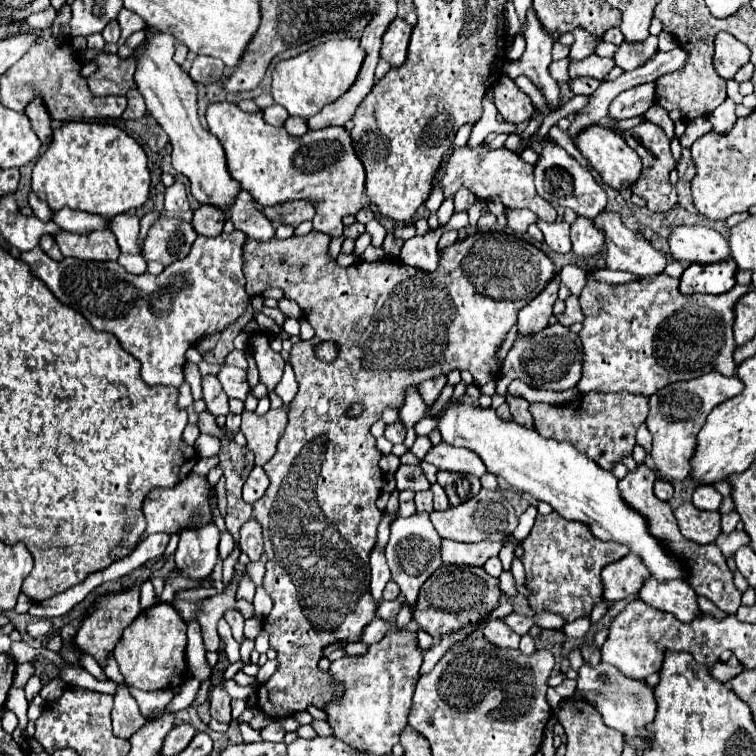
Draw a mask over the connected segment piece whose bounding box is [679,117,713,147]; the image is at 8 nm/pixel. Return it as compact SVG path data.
M699 117L699 119L693 119L691 123L687 123L687 129L685 129L685 133L679 137L679 141L681 141L681 147L691 147L701 135L705 135L705 133L709 133L713 129L713 125L711 125L711 121L707 119L707 117Z

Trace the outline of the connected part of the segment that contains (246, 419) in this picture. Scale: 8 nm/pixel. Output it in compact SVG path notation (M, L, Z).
M269 409L263 417L251 411L241 413L241 433L255 455L255 465L265 465L275 455L285 427L287 413L283 409Z

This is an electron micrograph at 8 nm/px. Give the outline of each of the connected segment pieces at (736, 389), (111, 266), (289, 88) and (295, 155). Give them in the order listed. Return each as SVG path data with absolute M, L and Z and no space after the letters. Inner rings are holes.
M717 371L705 373L691 381L679 381L663 387L655 395L649 397L649 415L647 427L653 435L651 457L661 477L669 481L683 481L689 475L689 459L695 451L695 437L705 425L711 409L743 391L743 381L737 375L723 377Z
M243 231L221 233L215 239L197 237L191 253L167 265L159 275L143 273L131 275L117 261L81 261L63 259L53 261L41 247L21 253L53 295L83 313L83 317L97 329L113 333L119 343L141 363L141 377L147 385L181 387L185 351L199 339L213 333L223 333L249 307L251 295L245 291L243 275L243 247L247 235ZM181 277L185 285L173 289L173 279Z
M339 39L339 41L321 43L293 59L277 63L273 71L271 95L275 103L283 105L289 111L289 115L297 115L305 119L313 117L325 105L337 101L355 83L363 57L365 51L359 47L359 41Z
M229 101L211 103L207 107L207 125L209 131L221 141L227 155L227 169L231 177L241 183L245 191L253 195L261 205L277 205L285 201L305 199L315 207L313 229L327 233L329 237L343 235L343 217L357 215L365 205L365 167L355 153L353 139L347 127L323 127L317 131L307 131L303 137L289 135L283 127L273 127L263 119L261 111L247 113L241 111L239 105Z

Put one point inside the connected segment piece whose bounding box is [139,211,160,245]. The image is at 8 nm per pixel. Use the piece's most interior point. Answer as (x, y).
(146, 221)

